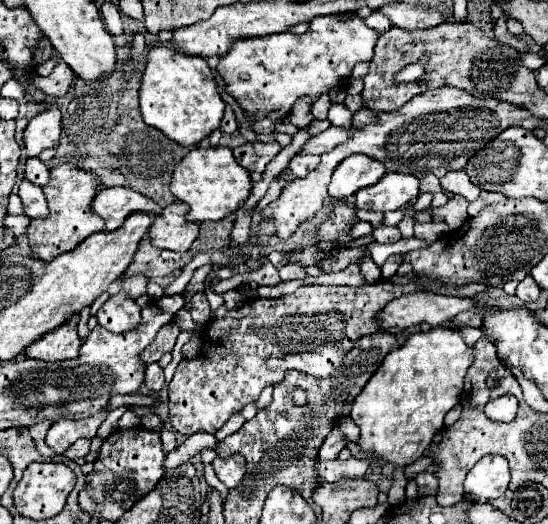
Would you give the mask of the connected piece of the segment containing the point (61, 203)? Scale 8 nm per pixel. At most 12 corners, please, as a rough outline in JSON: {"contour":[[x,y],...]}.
{"contour":[[79,166],[51,168],[51,214],[31,220],[35,258],[51,262],[105,230],[91,212],[99,178]]}

